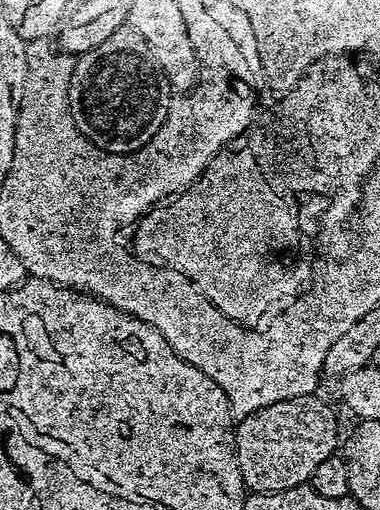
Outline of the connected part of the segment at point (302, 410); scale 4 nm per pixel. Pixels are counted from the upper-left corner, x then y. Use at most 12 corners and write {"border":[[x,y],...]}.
{"border":[[315,393],[235,423],[245,487],[303,486],[337,453]]}

